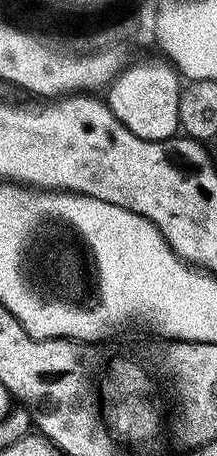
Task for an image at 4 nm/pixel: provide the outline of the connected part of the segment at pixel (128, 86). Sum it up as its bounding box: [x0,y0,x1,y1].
[104,64,183,141]

